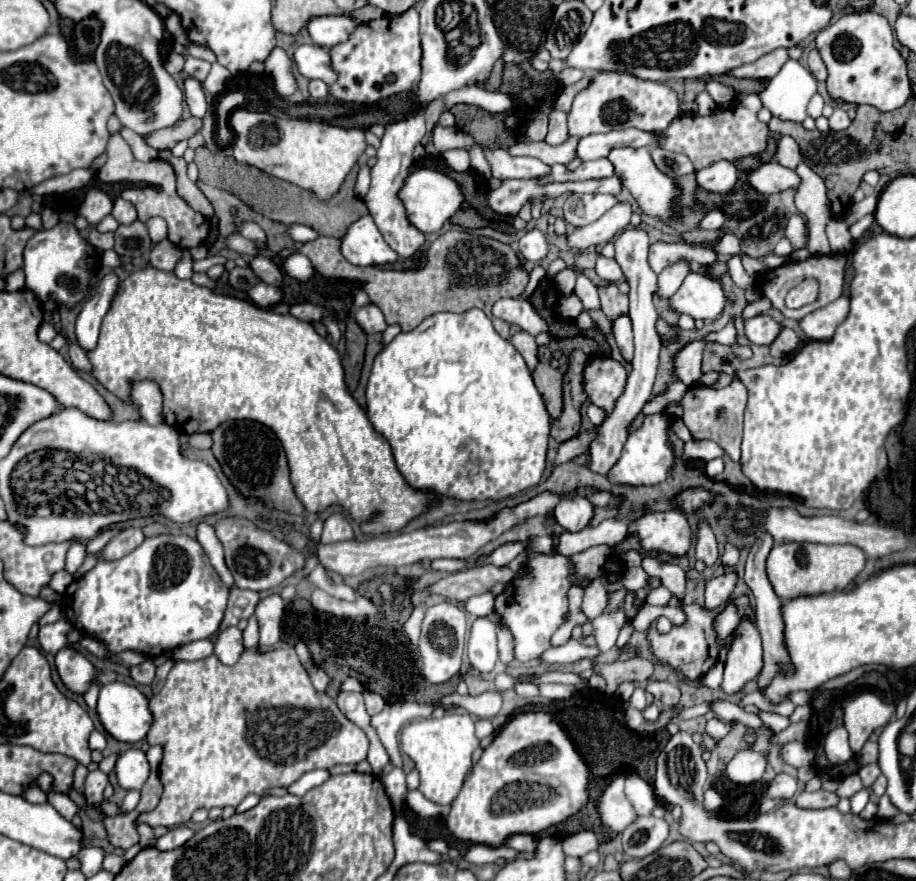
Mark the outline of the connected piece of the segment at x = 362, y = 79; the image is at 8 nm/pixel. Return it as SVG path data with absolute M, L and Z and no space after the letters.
M410 8L402 14L384 14L378 20L356 26L356 32L346 42L340 42L328 50L332 70L336 72L336 84L328 86L328 94L338 102L374 104L394 94L408 92L420 82L420 34L418 34L418 10Z

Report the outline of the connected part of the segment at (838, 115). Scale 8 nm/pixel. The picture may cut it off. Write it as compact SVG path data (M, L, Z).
M836 106L836 108L834 108L834 114L832 114L828 120L830 120L830 130L836 130L836 132L846 130L846 128L850 126L850 122L852 122L842 106Z

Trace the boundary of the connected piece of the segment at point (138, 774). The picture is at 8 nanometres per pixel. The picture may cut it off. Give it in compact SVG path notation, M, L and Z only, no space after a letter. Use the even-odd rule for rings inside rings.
M128 750L118 756L116 762L116 776L118 784L124 790L140 790L150 776L150 764L142 750Z

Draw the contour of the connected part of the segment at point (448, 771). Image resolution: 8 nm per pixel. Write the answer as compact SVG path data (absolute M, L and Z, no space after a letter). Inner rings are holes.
M450 712L442 718L424 718L410 722L404 726L400 734L400 748L402 754L406 754L418 774L420 774L420 786L418 790L436 804L450 804L464 782L466 772L472 764L472 754L478 748L478 738L474 734L474 720L468 714L462 712Z

